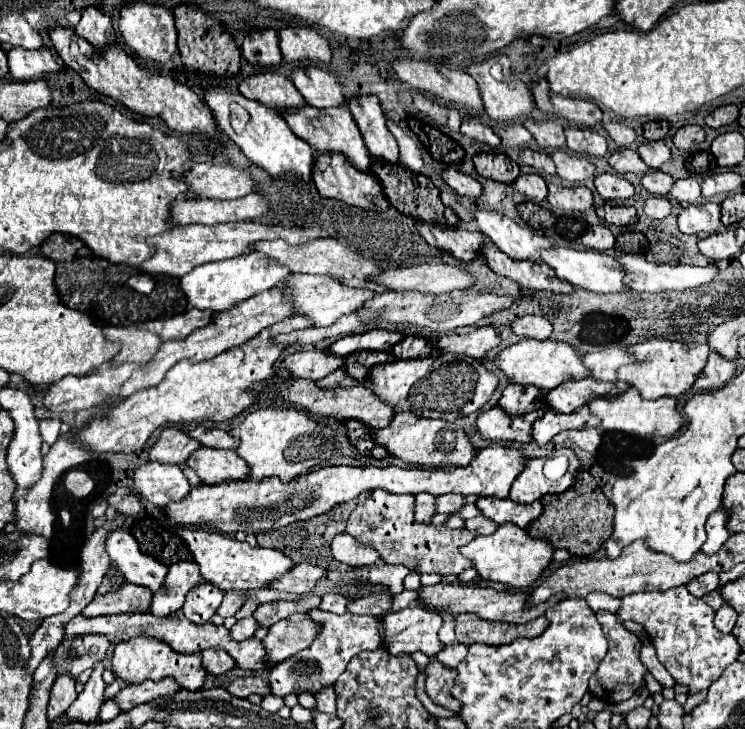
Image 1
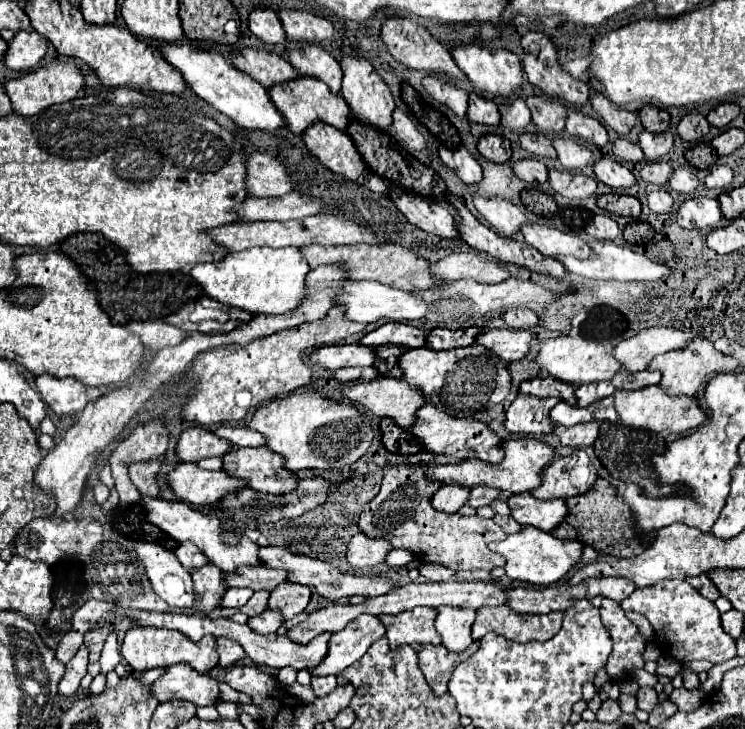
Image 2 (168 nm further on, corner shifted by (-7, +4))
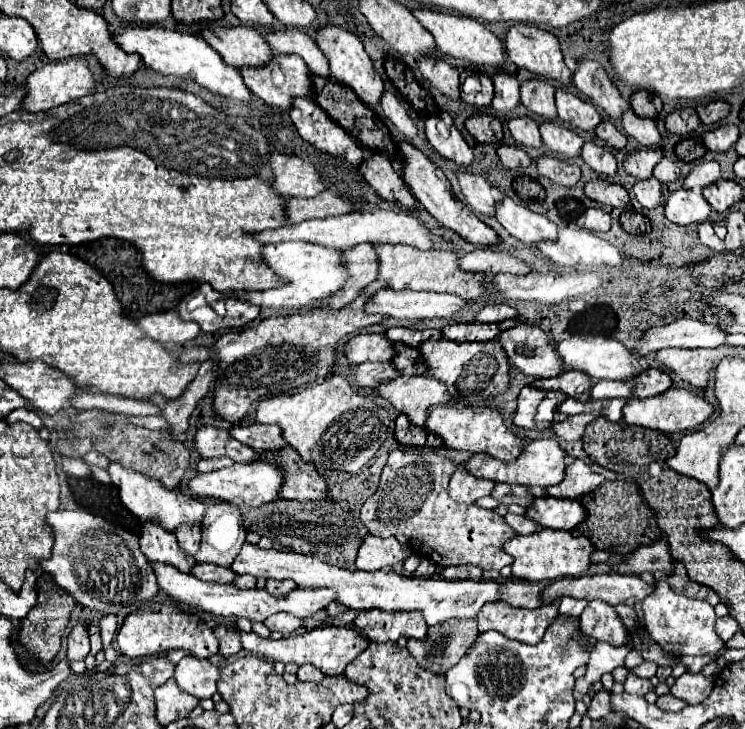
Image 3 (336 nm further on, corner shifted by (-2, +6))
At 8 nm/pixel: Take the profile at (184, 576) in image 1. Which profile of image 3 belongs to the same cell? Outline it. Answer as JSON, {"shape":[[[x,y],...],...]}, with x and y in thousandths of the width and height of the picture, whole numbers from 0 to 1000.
{"shape":[[[244,719],[236,724],[236,735],[242,743],[242,752],[250,760],[260,760],[268,746],[268,724],[266,719]]]}

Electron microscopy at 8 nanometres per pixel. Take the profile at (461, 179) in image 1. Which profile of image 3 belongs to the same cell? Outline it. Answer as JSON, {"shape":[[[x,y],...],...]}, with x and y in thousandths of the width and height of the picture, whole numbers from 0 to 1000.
{"shape":[[[591,154],[588,159],[572,162],[572,189],[591,214],[617,228],[628,228],[636,219],[631,200],[620,189],[617,178],[609,173],[601,154]]]}

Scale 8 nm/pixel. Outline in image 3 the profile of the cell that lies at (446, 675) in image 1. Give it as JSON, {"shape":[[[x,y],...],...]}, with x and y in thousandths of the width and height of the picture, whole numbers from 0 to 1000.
{"shape":[[[636,848],[601,850],[596,856],[577,859],[572,878],[550,875],[545,889],[566,916],[596,925],[601,916],[615,911],[615,905],[636,883],[642,872],[639,859]]]}

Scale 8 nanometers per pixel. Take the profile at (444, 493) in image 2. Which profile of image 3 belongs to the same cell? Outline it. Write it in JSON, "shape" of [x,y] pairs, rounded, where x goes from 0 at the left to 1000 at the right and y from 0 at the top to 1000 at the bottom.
{"shape":[[[620,639],[612,642],[604,667],[601,667],[601,678],[604,683],[609,683],[612,689],[623,689],[623,691],[636,691],[642,683],[655,680],[663,672],[663,661],[658,658],[644,658],[639,653],[634,653],[631,647],[626,647]]]}

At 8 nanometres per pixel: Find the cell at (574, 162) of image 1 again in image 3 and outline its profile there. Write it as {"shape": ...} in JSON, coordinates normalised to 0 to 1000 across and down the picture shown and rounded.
{"shape":[[[746,165],[728,167],[725,170],[725,184],[728,184],[728,195],[744,211],[752,211],[757,217],[776,214],[781,198],[784,198],[784,189],[776,181],[770,181],[768,176],[762,176],[754,167],[746,167]]]}

